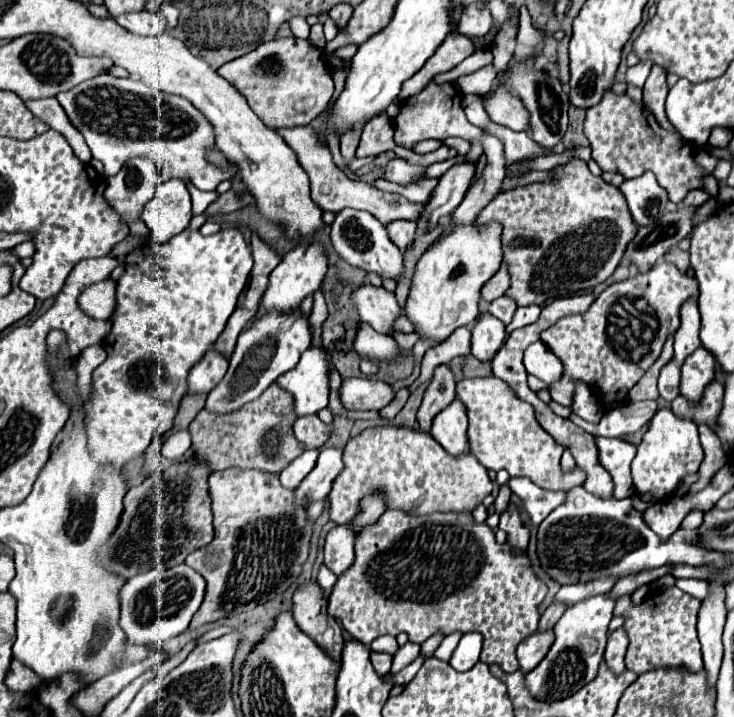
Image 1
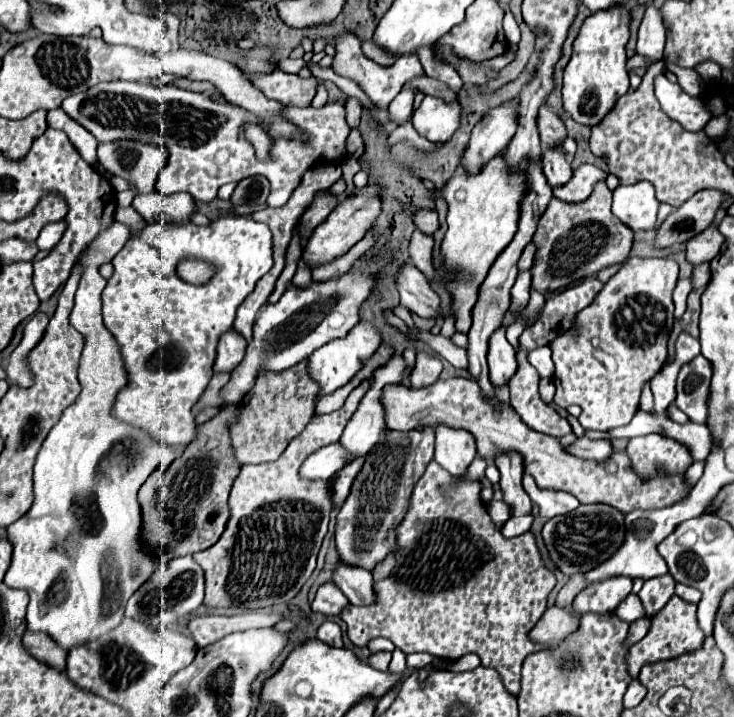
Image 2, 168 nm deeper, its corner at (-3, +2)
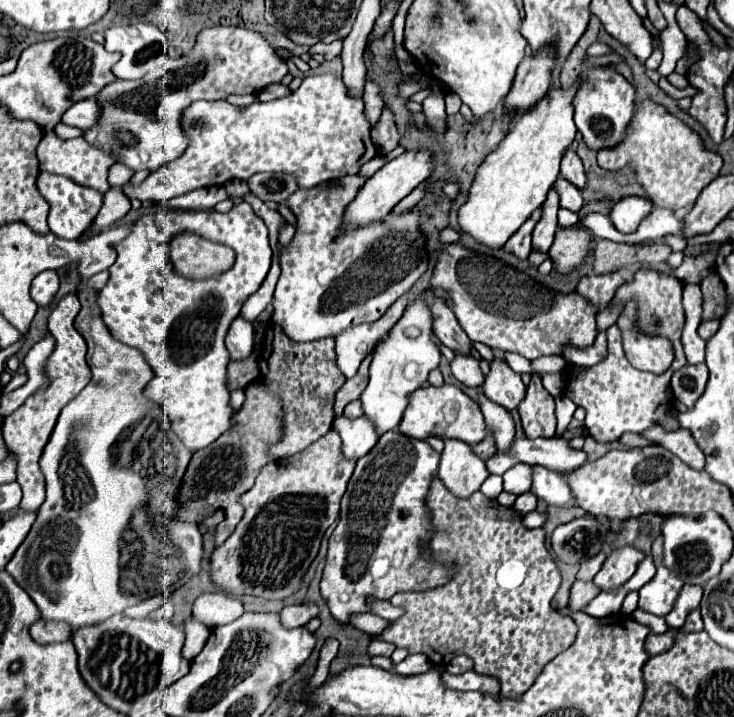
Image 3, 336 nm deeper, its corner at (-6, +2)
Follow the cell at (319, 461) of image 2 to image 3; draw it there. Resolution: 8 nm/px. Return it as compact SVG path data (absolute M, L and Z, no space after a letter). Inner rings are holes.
M336 417L334 429L342 437L342 455L346 455L346 459L364 457L378 441L376 429L366 417L358 417L358 419Z

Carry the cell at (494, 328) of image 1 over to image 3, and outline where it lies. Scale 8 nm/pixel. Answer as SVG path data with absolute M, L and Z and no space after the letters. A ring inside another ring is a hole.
M494 357L494 361L490 363L490 373L486 375L482 389L490 401L512 411L522 401L526 385L522 383L520 375L512 371L504 359Z

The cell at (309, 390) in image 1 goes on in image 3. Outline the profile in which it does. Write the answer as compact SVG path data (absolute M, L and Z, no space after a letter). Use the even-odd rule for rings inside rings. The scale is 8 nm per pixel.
M400 297L388 311L382 315L382 319L366 325L352 327L338 335L336 339L336 363L346 379L354 377L358 371L362 359L374 349L374 345L384 339L390 329L396 325L396 321L402 317L406 307L406 297Z

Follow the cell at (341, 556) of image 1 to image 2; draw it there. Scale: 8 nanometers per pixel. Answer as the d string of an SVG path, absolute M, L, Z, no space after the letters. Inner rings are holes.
M339 563L333 573L333 583L353 605L375 603L373 575L369 571L363 571L361 567L343 567L343 563Z

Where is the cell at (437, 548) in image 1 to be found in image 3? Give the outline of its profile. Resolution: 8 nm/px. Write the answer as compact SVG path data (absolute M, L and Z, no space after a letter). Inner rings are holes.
M438 475L430 483L426 507L434 529L426 547L436 563L454 567L454 575L448 583L436 589L394 593L392 603L402 607L404 615L398 621L390 621L376 639L390 641L408 653L424 653L434 665L446 665L456 655L466 653L474 659L474 671L494 675L502 681L504 697L522 699L542 667L560 651L566 651L576 635L576 623L572 617L552 609L552 597L560 587L560 571L544 547L544 531L524 529L520 525L520 513L512 507L500 505L496 499L484 497L480 491L466 499L450 495Z

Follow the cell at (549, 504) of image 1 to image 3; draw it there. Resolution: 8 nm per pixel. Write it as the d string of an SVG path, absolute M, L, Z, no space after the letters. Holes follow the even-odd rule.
M532 467L532 487L530 491L538 497L544 499L548 505L556 507L572 507L574 497L570 493L570 487L562 479L558 471L550 471L546 467Z

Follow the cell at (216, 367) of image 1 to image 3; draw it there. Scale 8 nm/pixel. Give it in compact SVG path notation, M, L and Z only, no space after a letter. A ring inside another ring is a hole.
M236 317L226 335L226 349L230 353L230 361L242 361L250 357L252 343L254 343L254 325L244 317Z

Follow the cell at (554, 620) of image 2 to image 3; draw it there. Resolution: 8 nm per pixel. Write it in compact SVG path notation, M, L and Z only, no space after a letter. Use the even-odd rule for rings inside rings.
M576 581L570 589L570 601L568 601L568 611L582 611L596 595L598 595L598 587L594 587L594 583L584 583L584 581Z

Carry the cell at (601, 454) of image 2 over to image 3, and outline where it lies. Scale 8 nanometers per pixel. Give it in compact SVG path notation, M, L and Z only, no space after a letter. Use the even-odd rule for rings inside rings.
M564 437L552 439L516 439L512 449L506 453L496 453L486 461L492 475L504 475L516 463L544 465L554 471L572 471L586 463L588 455L584 449L574 449Z

